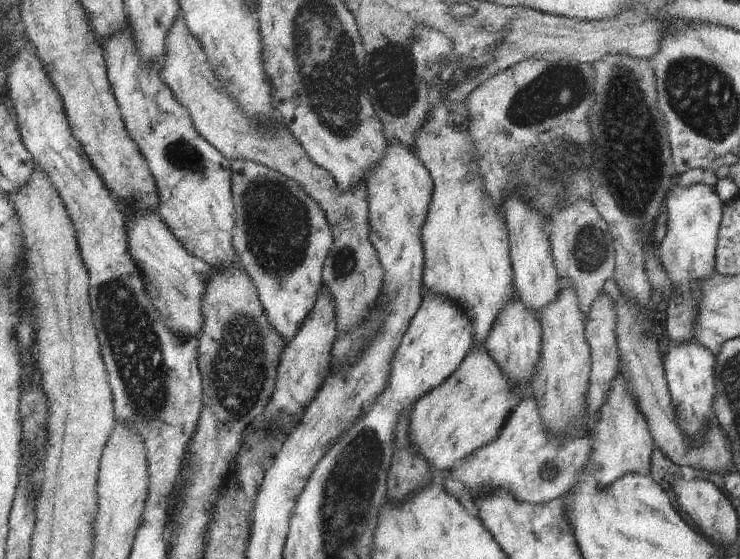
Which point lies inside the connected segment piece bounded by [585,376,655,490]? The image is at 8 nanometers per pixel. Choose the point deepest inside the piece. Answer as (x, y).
(620, 443)

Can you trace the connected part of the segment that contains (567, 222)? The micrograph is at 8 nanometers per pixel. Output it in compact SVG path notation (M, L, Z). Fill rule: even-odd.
M575 202L569 208L563 208L555 216L551 216L551 224L547 226L547 238L557 276L565 284L571 284L583 322L587 322L591 304L595 304L595 300L603 292L603 282L611 280L615 272L615 242L609 232L609 224L589 202Z

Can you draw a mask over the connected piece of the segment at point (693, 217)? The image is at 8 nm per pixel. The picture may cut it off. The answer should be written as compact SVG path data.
M675 178L673 188L669 190L663 210L667 212L667 232L665 240L659 244L657 254L659 262L667 270L675 290L679 290L679 298L675 304L669 304L667 308L667 320L665 320L665 334L669 342L691 342L693 340L693 304L691 300L699 288L699 280L711 276L715 272L715 248L717 248L717 234L723 218L723 202L719 200L715 186L709 186L709 182L691 184L691 186L679 186L679 178Z

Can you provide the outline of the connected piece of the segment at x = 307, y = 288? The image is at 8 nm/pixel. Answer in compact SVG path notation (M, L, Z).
M235 160L233 162L233 182L235 182L235 204L237 204L237 228L235 228L235 248L239 250L241 268L255 280L259 296L267 310L273 328L287 340L295 340L303 324L311 318L317 308L321 290L325 286L325 266L331 250L335 248L335 230L327 220L327 212L317 204L317 200L299 184L297 180L277 172L269 166Z

